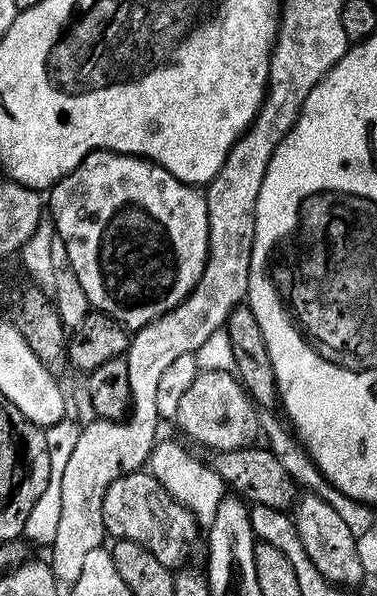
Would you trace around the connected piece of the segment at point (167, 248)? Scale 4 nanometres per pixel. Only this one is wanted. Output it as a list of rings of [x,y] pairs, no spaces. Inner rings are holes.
[[[93,150],[75,170],[49,187],[48,214],[54,217],[53,229],[64,240],[72,272],[76,272],[91,307],[114,318],[127,331],[137,332],[176,308],[202,275],[208,252],[205,193],[146,158],[115,150]]]

